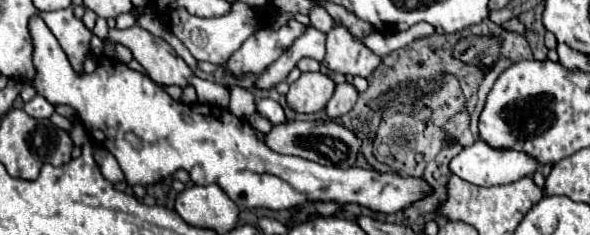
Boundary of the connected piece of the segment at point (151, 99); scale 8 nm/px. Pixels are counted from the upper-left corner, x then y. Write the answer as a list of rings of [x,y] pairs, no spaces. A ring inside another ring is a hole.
[[[40,16],[30,18],[30,38],[34,44],[34,66],[38,70],[34,78],[34,88],[40,96],[50,100],[50,104],[68,104],[76,110],[78,118],[86,126],[92,142],[96,146],[106,148],[118,164],[122,166],[124,178],[130,186],[142,184],[150,186],[160,182],[166,176],[172,176],[176,170],[186,170],[194,184],[208,186],[218,184],[240,208],[270,208],[270,210],[286,210],[294,208],[306,200],[334,200],[340,204],[358,204],[372,212],[396,214],[412,206],[414,202],[430,196],[434,190],[424,178],[402,176],[398,172],[376,172],[364,168],[334,168],[314,164],[310,160],[302,160],[298,156],[282,156],[272,152],[258,130],[254,130],[246,120],[236,118],[224,108],[208,106],[208,104],[184,104],[168,96],[168,92],[152,82],[146,74],[128,68],[122,62],[102,56],[92,74],[78,74],[66,60],[66,52],[58,44],[56,36],[46,28],[46,22]]]

